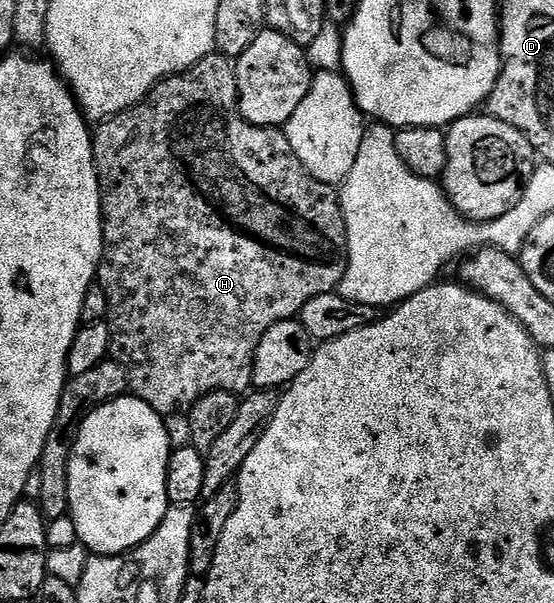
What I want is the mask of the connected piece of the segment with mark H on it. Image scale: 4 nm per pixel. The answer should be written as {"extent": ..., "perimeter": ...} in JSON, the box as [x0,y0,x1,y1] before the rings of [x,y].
{"extent":[92,51,348,417],"perimeter":[[[215,51],[206,54],[194,67],[155,85],[137,105],[101,121],[92,134],[96,174],[100,180],[100,210],[104,216],[104,254],[100,260],[98,283],[106,291],[107,323],[110,331],[111,360],[126,367],[128,388],[161,417],[187,414],[202,395],[210,391],[230,391],[244,395],[253,388],[254,355],[262,335],[279,321],[299,318],[302,307],[317,295],[339,290],[348,266],[346,219],[340,206],[339,192],[322,183],[302,167],[294,155],[287,132],[280,127],[251,125],[240,114],[240,96],[236,90],[236,67],[231,57]]]}

